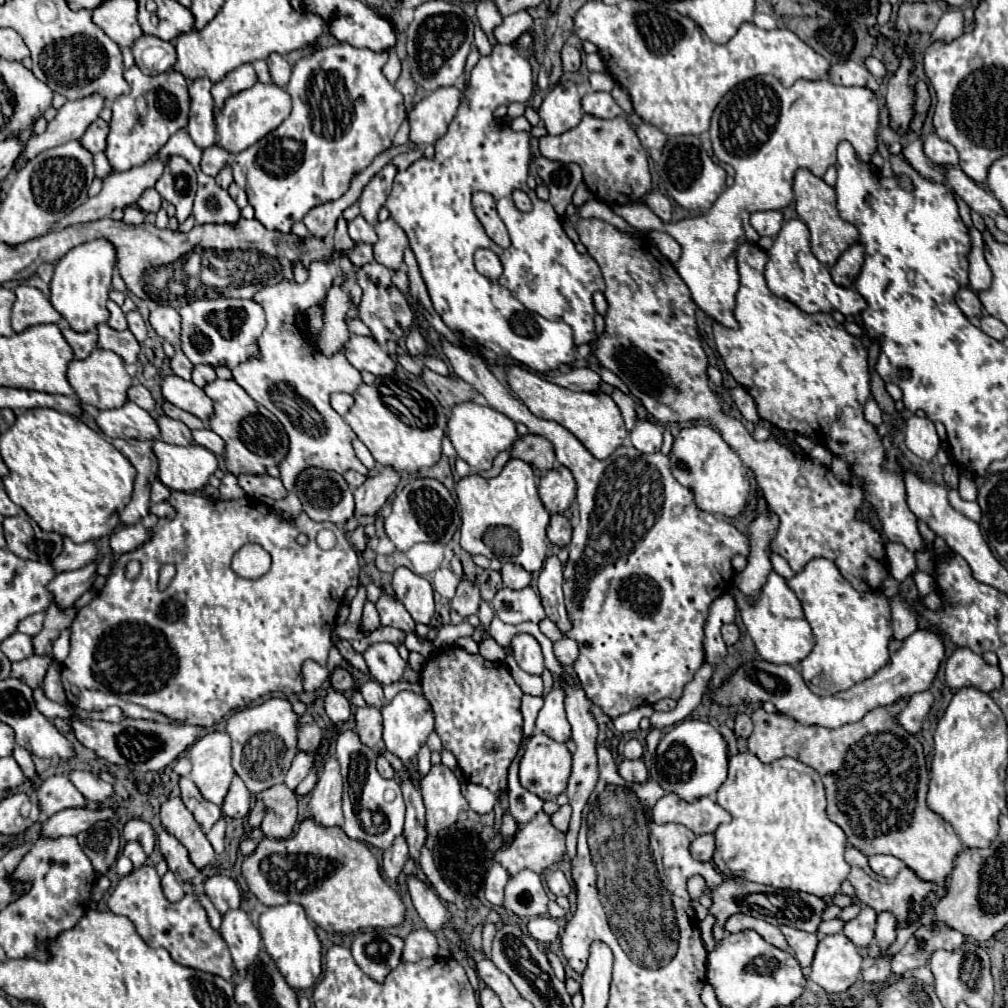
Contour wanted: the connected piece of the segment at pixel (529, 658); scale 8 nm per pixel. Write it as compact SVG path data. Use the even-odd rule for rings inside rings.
M528 633L516 635L512 639L512 651L514 651L514 659L522 671L526 671L528 675L542 675L544 657L542 657L538 641L532 635L528 635Z

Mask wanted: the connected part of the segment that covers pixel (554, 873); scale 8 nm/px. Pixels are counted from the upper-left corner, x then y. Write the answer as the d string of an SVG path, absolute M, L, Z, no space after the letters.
M552 869L552 871L546 873L546 885L556 897L558 895L566 895L566 897L570 895L570 883L560 869Z

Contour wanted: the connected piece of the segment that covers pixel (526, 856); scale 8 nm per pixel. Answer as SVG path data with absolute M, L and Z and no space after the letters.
M540 811L540 813L536 813L536 817L532 821L528 821L524 827L518 829L518 833L514 835L512 841L502 843L494 851L494 861L498 865L502 865L508 871L508 875L516 875L522 869L530 869L530 871L542 875L546 869L560 863L564 853L566 853L566 849L564 849L564 833L554 829L552 823L550 823L550 815Z

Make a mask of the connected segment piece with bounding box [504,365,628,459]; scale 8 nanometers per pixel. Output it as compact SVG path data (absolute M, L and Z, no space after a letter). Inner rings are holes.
M508 365L508 367L504 367L504 373L506 373L508 387L522 399L522 403L536 417L550 419L550 421L556 421L562 427L566 427L596 459L606 459L628 437L628 431L624 427L620 409L616 407L616 403L612 401L610 395L570 391L566 387L550 383L548 379L544 379L544 377L528 371L520 365Z

